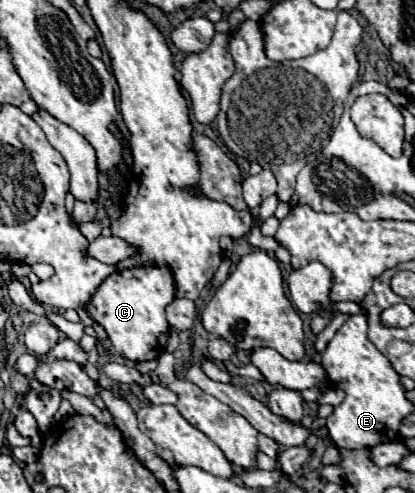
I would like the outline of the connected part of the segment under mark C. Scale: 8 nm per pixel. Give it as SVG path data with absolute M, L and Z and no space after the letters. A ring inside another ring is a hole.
M138 265L124 271L114 271L98 291L92 295L86 305L88 315L100 323L114 349L128 361L140 363L148 359L156 359L164 353L166 341L170 335L170 325L166 319L166 307L176 299L176 283L174 275L168 267L150 267Z

